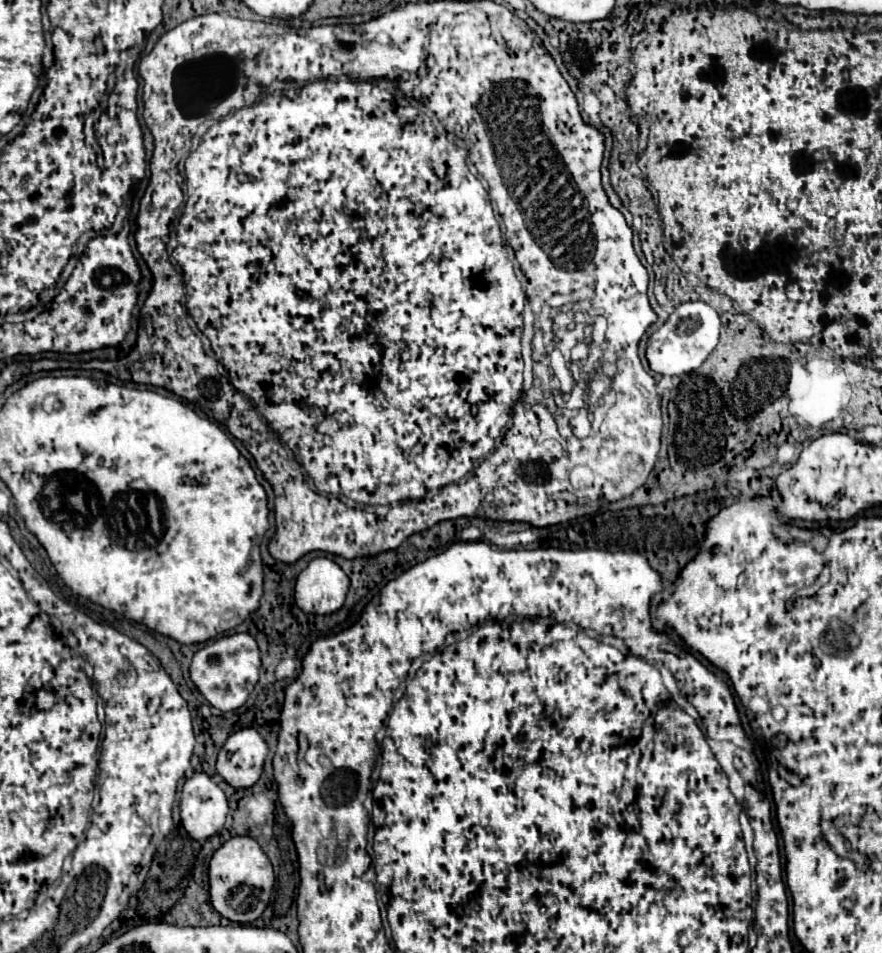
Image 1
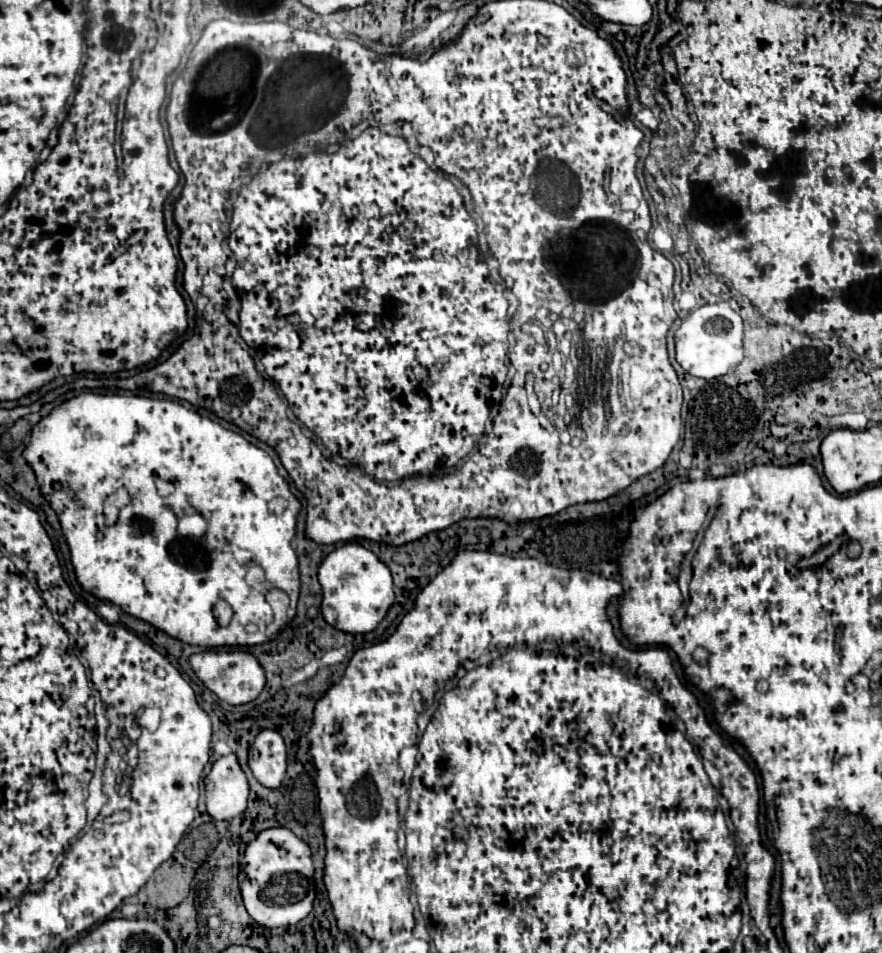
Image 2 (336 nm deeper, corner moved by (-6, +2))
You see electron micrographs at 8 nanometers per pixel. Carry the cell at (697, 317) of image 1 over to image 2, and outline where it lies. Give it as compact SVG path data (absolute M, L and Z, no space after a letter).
M729 303L703 305L687 315L681 327L675 331L677 361L679 365L701 379L715 379L735 369L743 359L743 319Z

